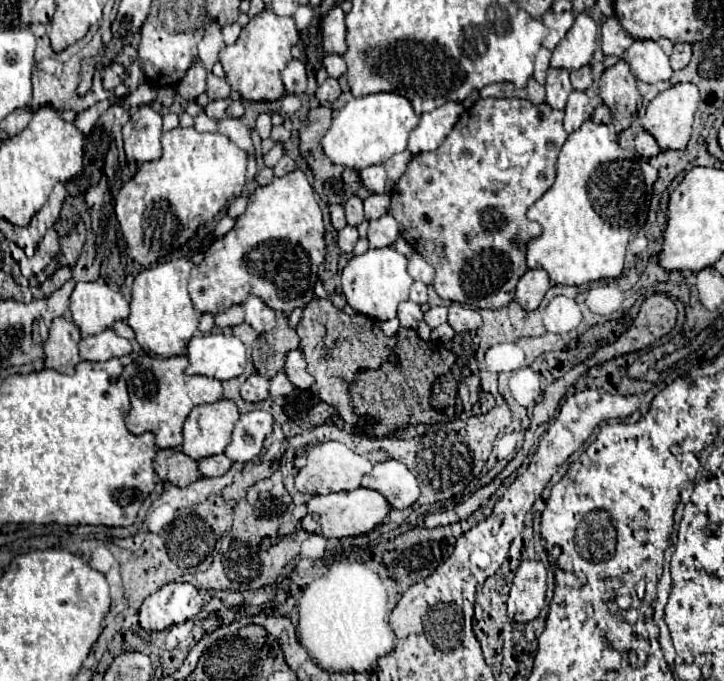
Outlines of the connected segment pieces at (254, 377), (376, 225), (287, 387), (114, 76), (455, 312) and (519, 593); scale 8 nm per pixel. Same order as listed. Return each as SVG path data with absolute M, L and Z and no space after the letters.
M251 374L245 384L241 386L241 396L247 402L261 402L269 398L269 378L261 376L261 374Z
M391 214L381 216L379 220L369 222L369 232L367 232L371 248L383 248L391 246L399 238L399 226Z
M279 372L273 380L271 380L271 394L273 396L287 396L293 392L293 384L289 382L285 372Z
M111 64L103 70L103 88L105 90L113 90L117 84L121 84L125 80L125 66L121 64Z
M451 304L449 324L455 332L465 332L465 330L477 330L483 324L483 320L475 308L469 308L463 304Z
M539 560L521 562L507 600L507 614L515 622L531 622L545 604L547 572Z

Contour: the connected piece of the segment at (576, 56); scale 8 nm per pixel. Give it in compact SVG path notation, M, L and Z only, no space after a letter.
M589 10L575 16L575 22L567 36L553 50L551 64L555 68L577 70L591 62L597 40L597 22L589 16Z

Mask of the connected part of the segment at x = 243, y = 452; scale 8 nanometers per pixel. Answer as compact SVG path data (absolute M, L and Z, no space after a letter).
M253 410L241 414L233 428L233 438L225 450L225 454L233 462L249 462L253 460L261 448L263 440L273 432L273 416L265 410Z

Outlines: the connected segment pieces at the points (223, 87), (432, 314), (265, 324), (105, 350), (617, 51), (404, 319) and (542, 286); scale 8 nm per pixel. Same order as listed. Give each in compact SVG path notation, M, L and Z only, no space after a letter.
M207 74L207 94L209 94L209 100L221 100L221 98L229 98L229 92L231 92L231 86L227 84L225 78L219 78L215 74Z
M435 306L435 308L431 308L431 310L425 314L425 322L427 322L431 328L441 326L443 322L447 322L447 308L445 308L445 306Z
M249 296L243 308L245 322L251 324L257 332L269 332L271 328L275 328L275 312L259 296Z
M111 328L95 334L95 336L87 336L79 342L79 354L83 360L109 360L109 358L119 358L125 354L131 354L131 342L117 336Z
M615 16L607 18L601 24L601 48L603 48L603 54L623 56L625 50L629 48L629 44L633 44L633 38L621 28L621 24L619 24L619 20Z
M405 300L405 302L399 304L397 318L399 318L403 328L417 328L417 324L423 320L423 312L421 312L419 304L415 304L411 300Z
M541 268L537 270L527 270L519 284L517 284L517 294L515 294L515 300L525 308L525 310L535 310L543 296L547 294L547 290L551 288L551 280L549 280L549 274Z

